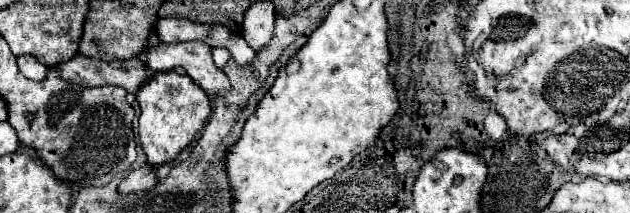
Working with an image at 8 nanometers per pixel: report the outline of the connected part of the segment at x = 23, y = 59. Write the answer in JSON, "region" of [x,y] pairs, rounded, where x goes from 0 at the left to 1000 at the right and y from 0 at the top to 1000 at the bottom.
{"region":[[[30,263],[30,329],[37,338],[37,357],[43,357],[46,376],[68,376],[75,310],[68,310],[59,272],[49,263]]]}

